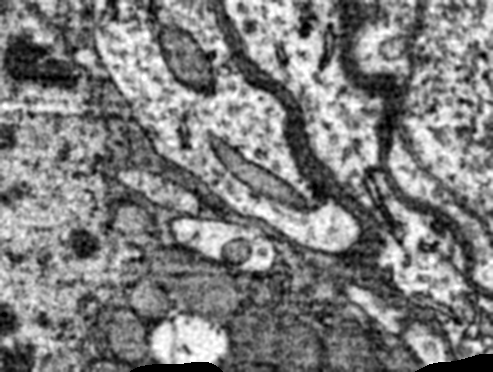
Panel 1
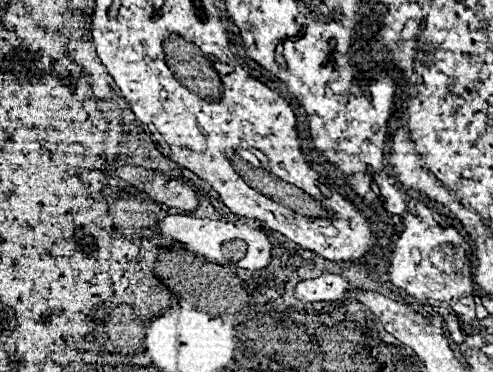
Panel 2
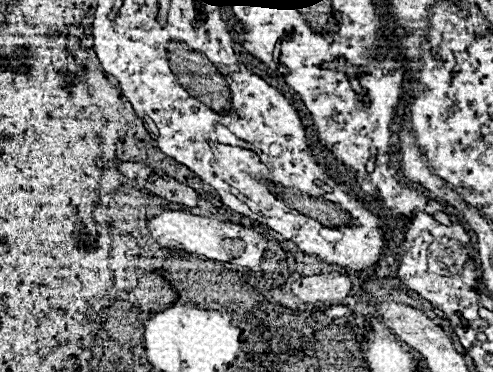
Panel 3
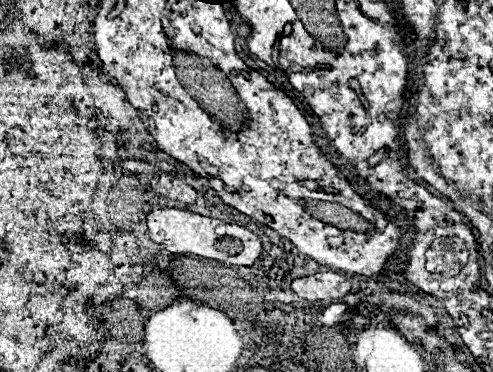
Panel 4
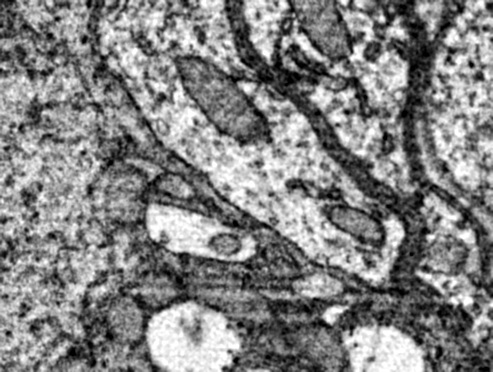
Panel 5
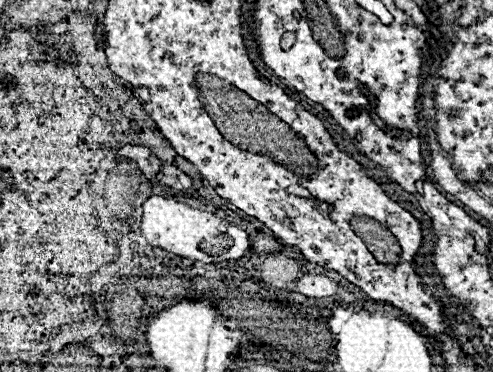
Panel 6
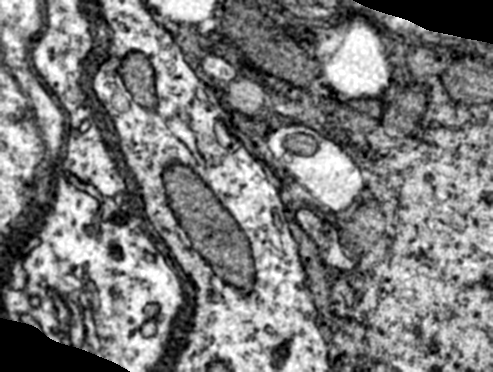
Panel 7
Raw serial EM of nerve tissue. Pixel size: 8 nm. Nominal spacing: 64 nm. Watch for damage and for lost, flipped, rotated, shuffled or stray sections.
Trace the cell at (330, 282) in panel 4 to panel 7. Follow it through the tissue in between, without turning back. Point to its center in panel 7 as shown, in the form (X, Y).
(217, 66)

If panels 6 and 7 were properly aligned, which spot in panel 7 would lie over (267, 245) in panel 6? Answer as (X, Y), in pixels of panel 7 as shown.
(248, 124)

